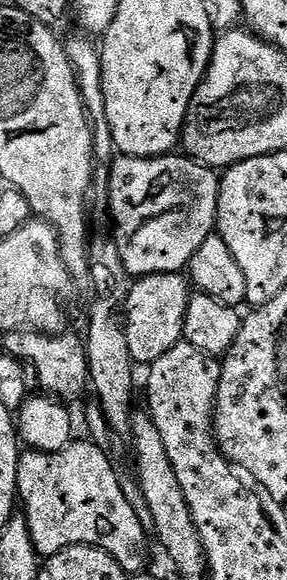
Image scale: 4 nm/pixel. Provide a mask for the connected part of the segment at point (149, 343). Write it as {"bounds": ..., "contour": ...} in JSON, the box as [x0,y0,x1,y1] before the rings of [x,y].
{"bounds":[124,272,190,366],"contour":[[[178,272],[142,276],[133,284],[136,285],[128,292],[128,320],[126,316],[124,333],[126,334],[126,342],[130,346],[133,361],[140,366],[151,366],[158,358],[162,358],[162,354],[166,354],[166,350],[170,350],[175,344],[181,343],[184,334],[186,306],[190,295],[190,284]]]}

